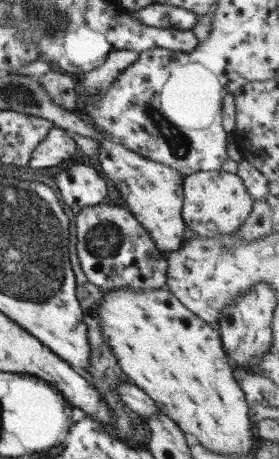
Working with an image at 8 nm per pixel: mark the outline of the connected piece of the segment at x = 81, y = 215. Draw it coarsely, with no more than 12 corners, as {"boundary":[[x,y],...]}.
{"boundary":[[123,205],[75,211],[75,253],[100,290],[166,283],[165,254]]}

